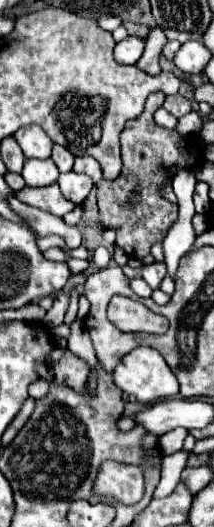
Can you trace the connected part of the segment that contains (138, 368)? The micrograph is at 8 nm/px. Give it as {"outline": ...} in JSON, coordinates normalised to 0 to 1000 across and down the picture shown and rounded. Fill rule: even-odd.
{"outline":[[[645,657],[561,683],[533,698],[533,729],[570,744],[636,751],[654,767],[832,751],[822,713],[748,668],[692,657]]]}

